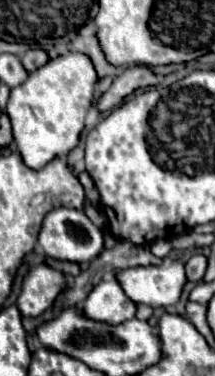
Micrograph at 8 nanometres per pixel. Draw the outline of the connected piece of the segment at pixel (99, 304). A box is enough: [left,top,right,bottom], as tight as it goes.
[83,275,137,323]

